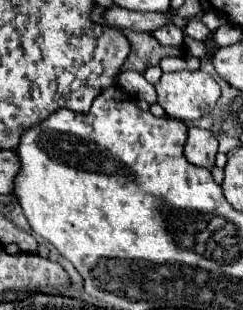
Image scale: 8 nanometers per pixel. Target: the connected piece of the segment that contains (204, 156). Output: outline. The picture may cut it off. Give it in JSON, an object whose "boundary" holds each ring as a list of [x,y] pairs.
{"boundary":[[[201,127],[187,129],[183,155],[189,159],[189,163],[211,170],[215,165],[217,152],[218,141],[209,129],[201,129]]]}

